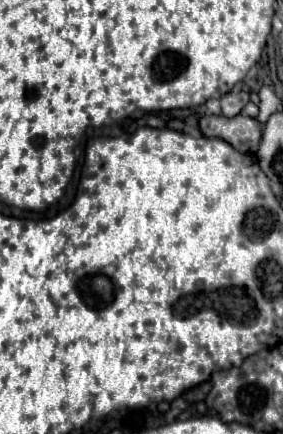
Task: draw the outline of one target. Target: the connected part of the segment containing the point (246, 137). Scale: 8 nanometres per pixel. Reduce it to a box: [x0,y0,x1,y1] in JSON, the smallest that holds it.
[199,115,263,155]

